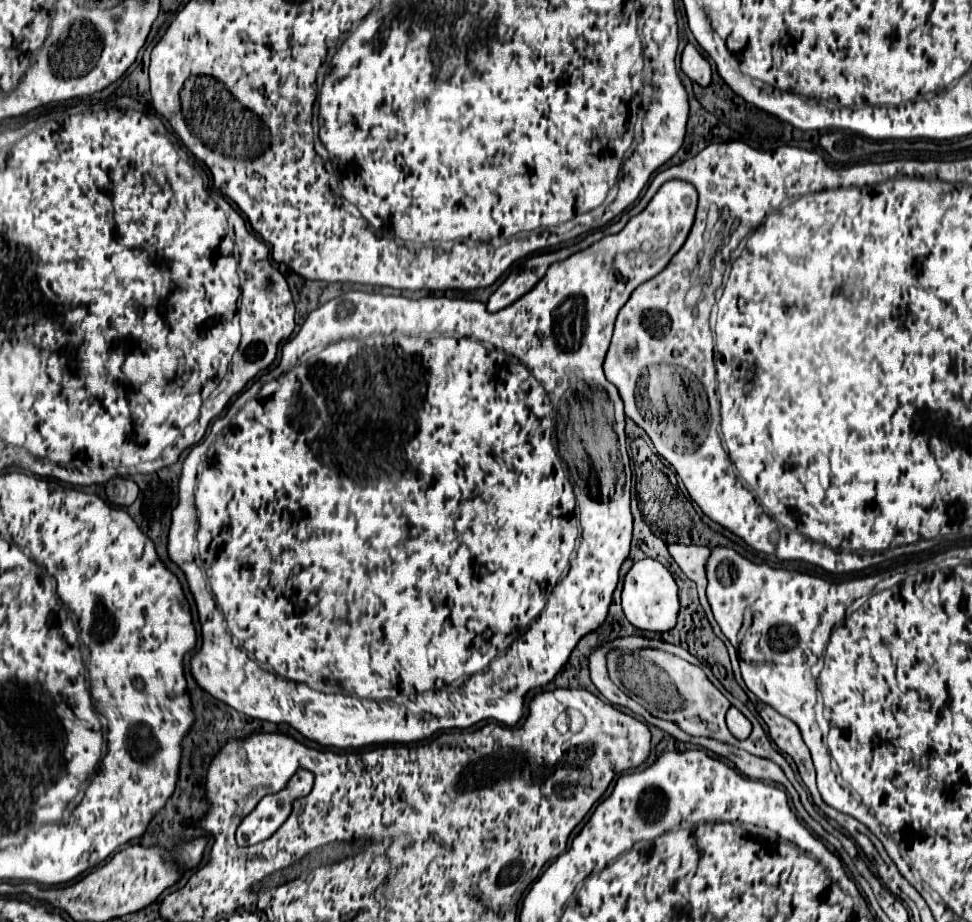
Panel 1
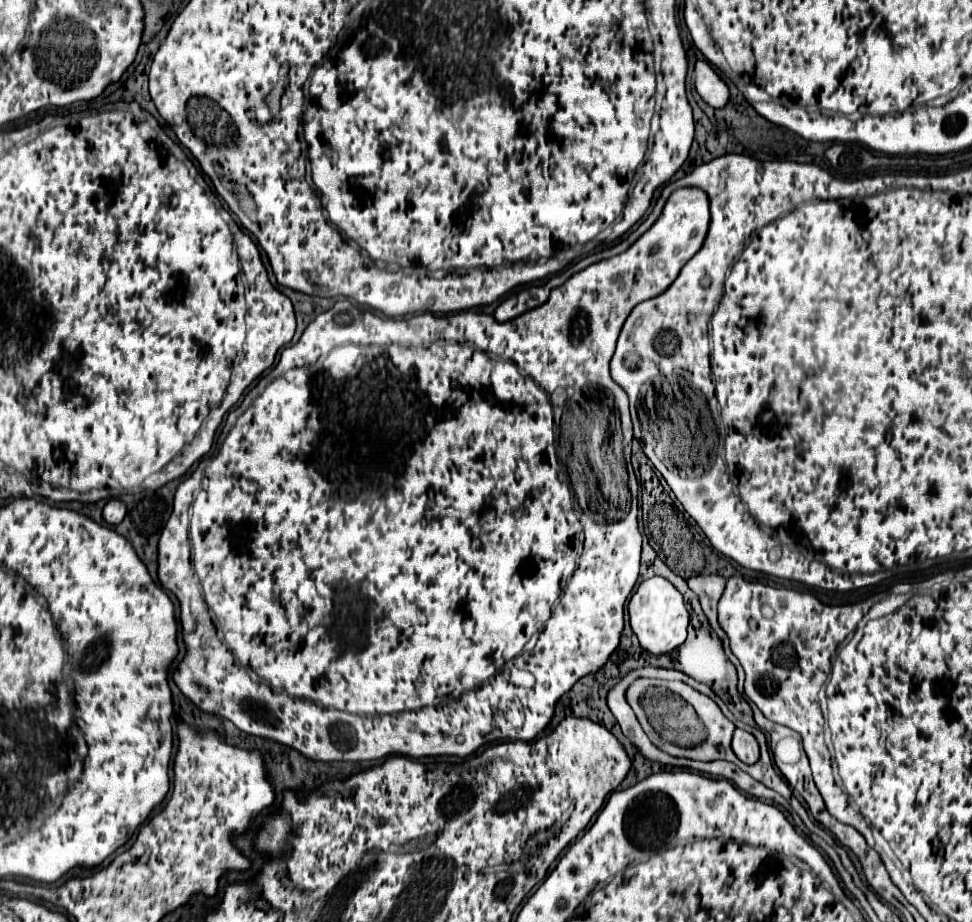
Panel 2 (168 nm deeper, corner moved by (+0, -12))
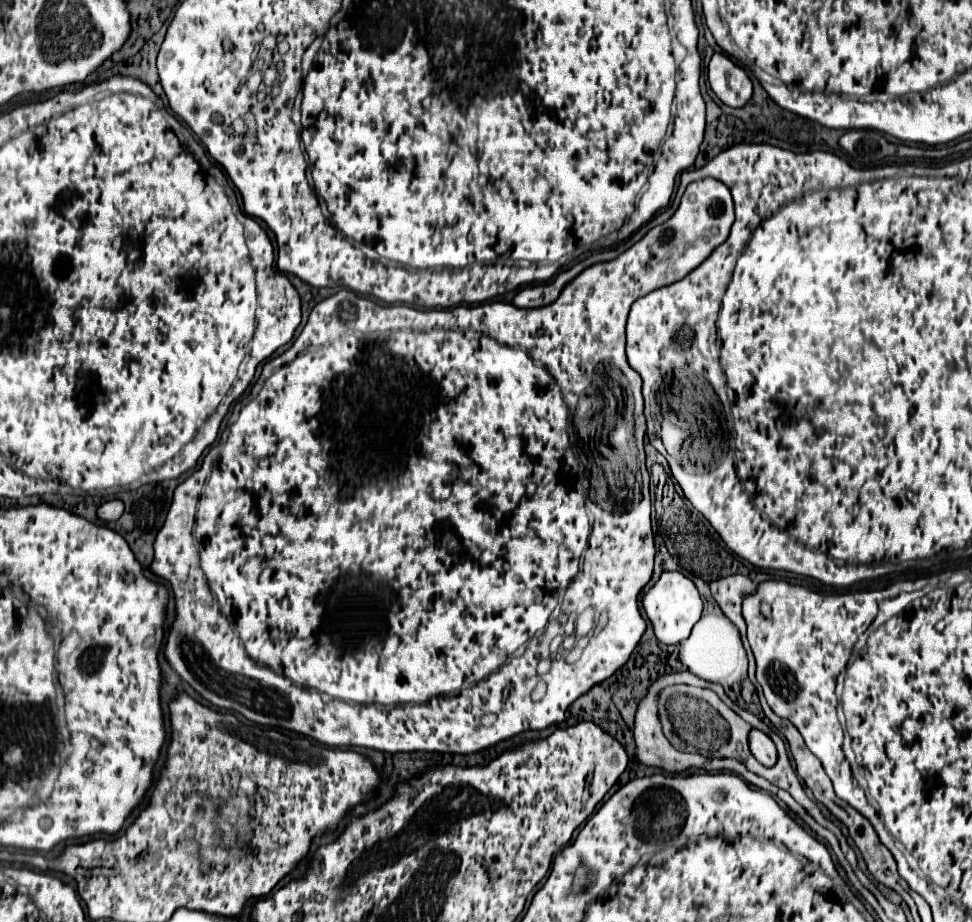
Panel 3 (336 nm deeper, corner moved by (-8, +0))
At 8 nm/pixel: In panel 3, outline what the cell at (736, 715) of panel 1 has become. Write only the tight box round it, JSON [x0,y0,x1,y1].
[750,728,778,768]

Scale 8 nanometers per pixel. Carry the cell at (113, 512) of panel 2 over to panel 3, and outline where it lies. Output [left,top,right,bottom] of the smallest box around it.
[98,500,124,522]

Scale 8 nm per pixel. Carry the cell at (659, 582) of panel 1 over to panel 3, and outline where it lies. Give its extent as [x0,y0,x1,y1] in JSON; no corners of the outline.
[644,572,702,644]

